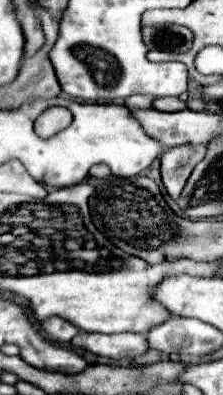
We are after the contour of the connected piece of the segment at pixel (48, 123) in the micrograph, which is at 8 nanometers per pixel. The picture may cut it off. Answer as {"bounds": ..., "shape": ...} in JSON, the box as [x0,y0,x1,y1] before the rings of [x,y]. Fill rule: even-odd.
{"bounds":[35,108,73,138],"shape":[[[49,108],[35,120],[35,132],[41,138],[49,138],[72,122],[73,116],[67,108]]]}

